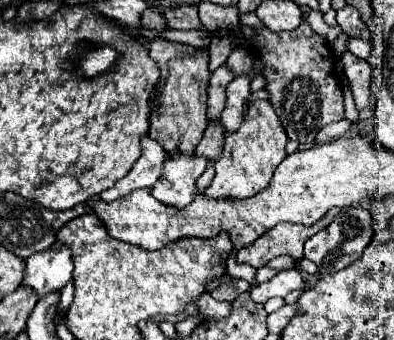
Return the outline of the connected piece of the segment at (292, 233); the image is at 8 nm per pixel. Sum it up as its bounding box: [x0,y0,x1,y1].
[235,207,341,269]

